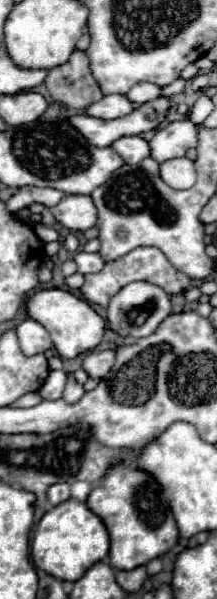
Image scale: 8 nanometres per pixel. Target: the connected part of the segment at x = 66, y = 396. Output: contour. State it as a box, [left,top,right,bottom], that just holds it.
[63,375,85,403]

